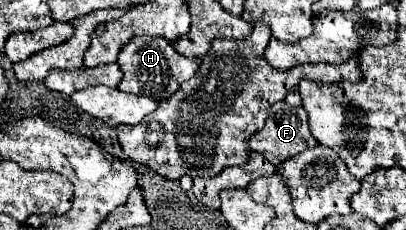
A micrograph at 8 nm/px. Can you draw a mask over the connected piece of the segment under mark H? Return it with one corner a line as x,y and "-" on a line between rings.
140,36
134,38
118,56
120,70
124,72
122,82
118,84
118,90
132,92
138,96
148,96
154,100
164,100
170,94
174,94
182,82
186,82
200,66
200,58
186,58
174,50
172,44
164,38
154,36

